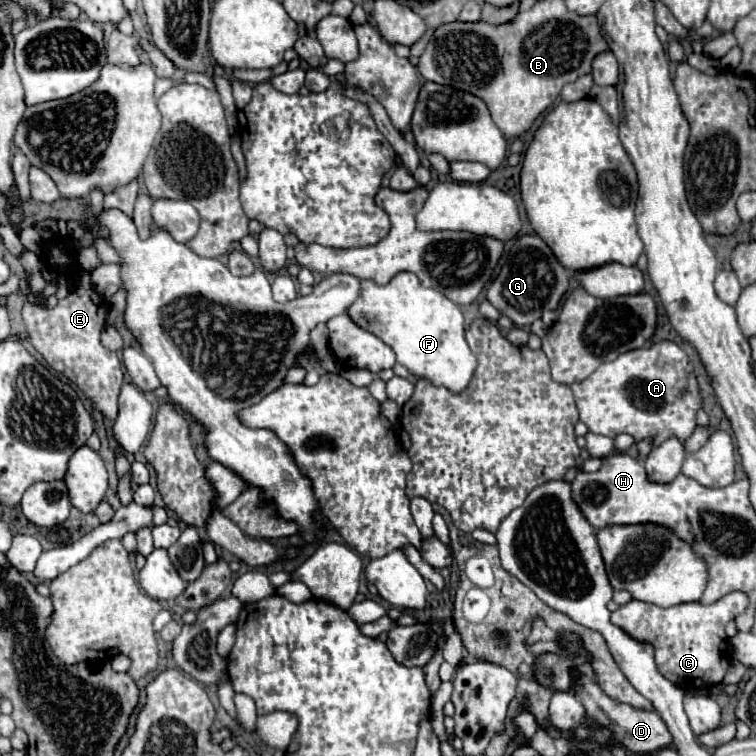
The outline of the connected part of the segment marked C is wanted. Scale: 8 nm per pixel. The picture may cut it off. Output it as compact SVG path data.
M731 591L711 605L681 603L667 609L633 599L611 615L611 623L621 627L631 639L653 645L657 669L665 679L677 683L681 689L707 691L719 685L729 669L731 659L725 625L743 613L747 605L749 597L743 591Z

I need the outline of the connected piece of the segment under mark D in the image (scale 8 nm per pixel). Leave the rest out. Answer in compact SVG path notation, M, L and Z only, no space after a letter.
M579 673L575 693L577 693L577 699L581 699L587 715L595 723L607 727L613 733L615 743L621 745L623 749L627 749L631 753L653 753L653 751L659 751L659 749L669 747L673 743L667 725L663 723L663 719L655 711L641 711L641 709L635 709L635 707L629 707L627 703L617 703L615 699L609 699L601 691L597 681L587 677L585 673Z

